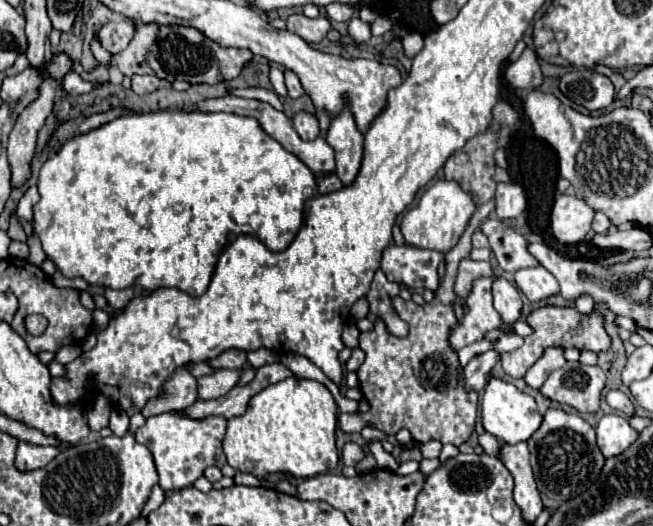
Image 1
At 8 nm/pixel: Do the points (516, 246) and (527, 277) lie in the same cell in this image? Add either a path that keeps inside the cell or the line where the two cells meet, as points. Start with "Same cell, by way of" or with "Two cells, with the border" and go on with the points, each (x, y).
Two cells, with the border (511, 275), (513, 273), (516, 273), (518, 270), (521, 270), (522, 268), (534, 267), (537, 266), (539, 263)

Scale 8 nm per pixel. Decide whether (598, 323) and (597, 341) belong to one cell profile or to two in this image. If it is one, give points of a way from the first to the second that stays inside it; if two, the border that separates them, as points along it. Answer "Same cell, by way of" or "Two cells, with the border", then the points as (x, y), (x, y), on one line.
Same cell, by way of (594, 341)

